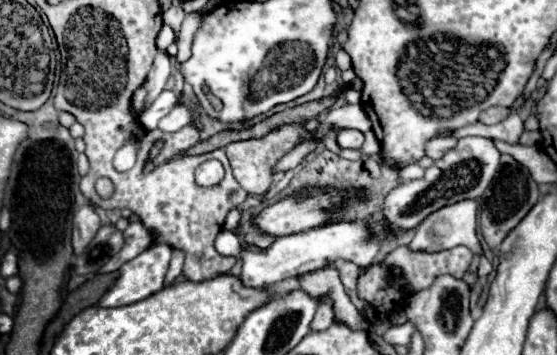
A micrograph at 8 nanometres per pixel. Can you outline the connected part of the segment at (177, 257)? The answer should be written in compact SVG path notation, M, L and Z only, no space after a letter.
M173 250L171 264L169 264L169 270L167 270L167 274L165 274L165 286L173 284L173 282L179 278L181 268L183 268L183 252L181 252L181 250Z

